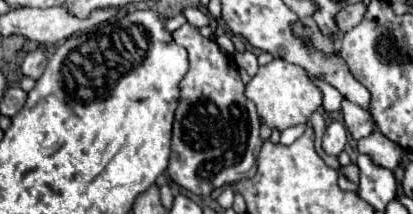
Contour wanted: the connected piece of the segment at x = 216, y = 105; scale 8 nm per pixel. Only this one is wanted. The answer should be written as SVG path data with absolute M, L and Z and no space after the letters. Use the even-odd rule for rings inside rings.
M191 24L175 30L173 38L189 52L189 72L181 82L181 98L175 112L167 174L187 192L207 196L215 188L249 178L253 172L257 172L261 124L255 104L243 94L243 82L235 62L227 58L215 42L203 38ZM227 152L229 158L223 158Z

